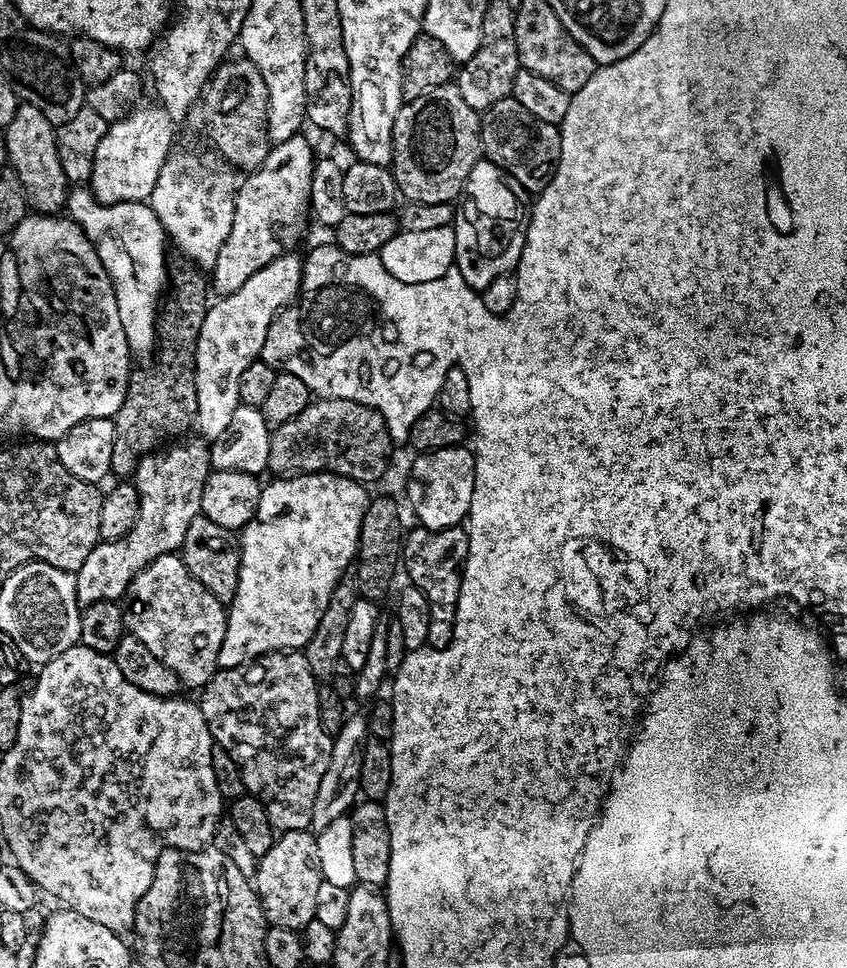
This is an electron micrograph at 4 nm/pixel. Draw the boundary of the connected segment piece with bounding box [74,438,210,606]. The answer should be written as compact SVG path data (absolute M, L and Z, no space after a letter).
M195 439L169 443L167 445L169 448L165 452L153 450L136 461L134 483L136 493L140 496L136 521L122 538L96 544L94 550L90 550L90 554L86 554L86 562L82 562L82 566L74 574L76 578L76 600L81 606L97 604L103 600L119 601L127 593L128 587L132 584L132 579L143 568L150 566L150 562L154 562L159 556L179 553L190 522L194 522L194 518L200 515L202 490L210 471L209 445L203 439Z

